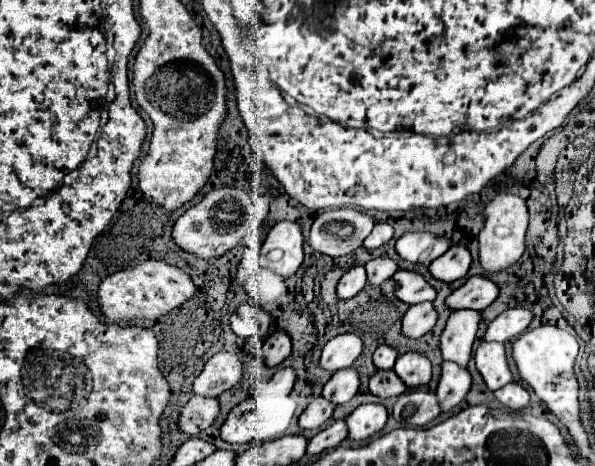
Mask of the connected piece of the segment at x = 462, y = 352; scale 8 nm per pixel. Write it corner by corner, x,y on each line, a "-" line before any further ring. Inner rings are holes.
453,310
451,312
447,326
441,334
443,360
451,360
463,368
467,366
479,322
481,322
479,310

